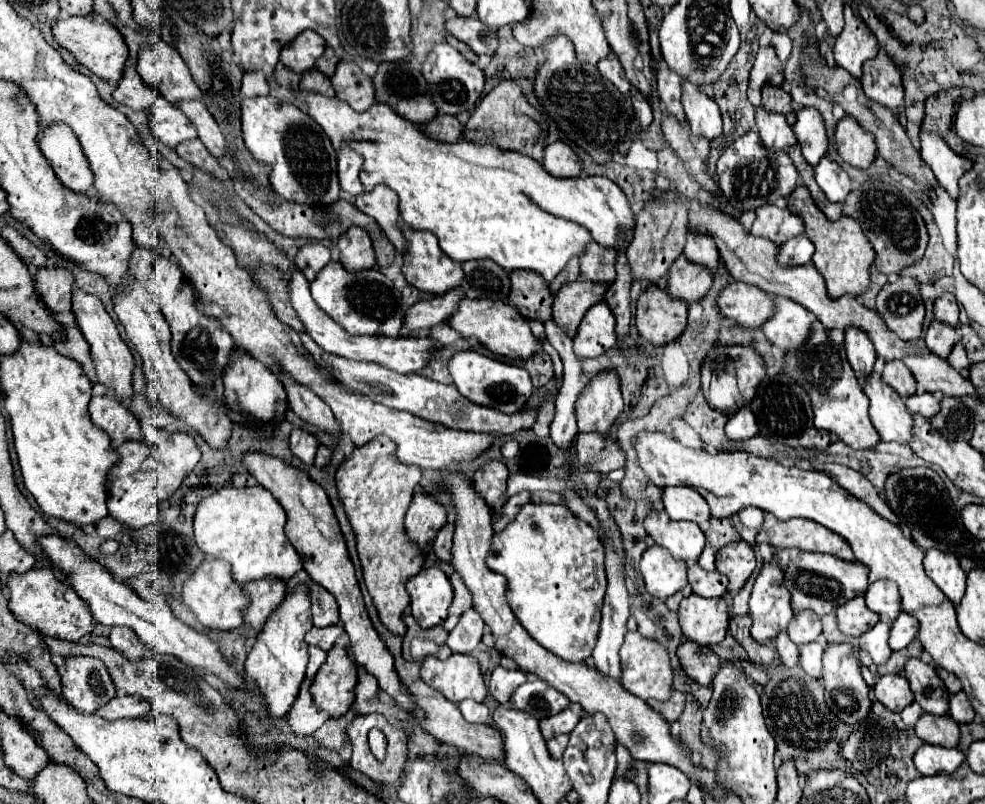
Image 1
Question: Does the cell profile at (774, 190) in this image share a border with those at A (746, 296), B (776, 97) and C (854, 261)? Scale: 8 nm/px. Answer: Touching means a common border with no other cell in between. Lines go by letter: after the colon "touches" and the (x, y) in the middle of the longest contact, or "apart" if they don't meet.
A: apart
B: apart
C: touches (796, 171)

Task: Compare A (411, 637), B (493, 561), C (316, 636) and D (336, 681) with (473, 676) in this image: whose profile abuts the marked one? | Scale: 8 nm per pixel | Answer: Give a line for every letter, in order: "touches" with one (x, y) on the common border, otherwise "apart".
A: touches (436, 658)
B: apart
C: apart
D: apart

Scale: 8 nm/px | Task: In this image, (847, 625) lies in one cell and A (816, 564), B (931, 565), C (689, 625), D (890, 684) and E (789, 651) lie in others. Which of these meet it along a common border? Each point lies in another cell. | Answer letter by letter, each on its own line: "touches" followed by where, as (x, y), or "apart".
A: touches (848, 600)
B: apart
C: apart
D: apart
E: apart

